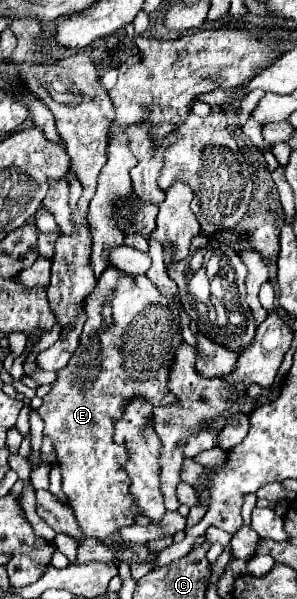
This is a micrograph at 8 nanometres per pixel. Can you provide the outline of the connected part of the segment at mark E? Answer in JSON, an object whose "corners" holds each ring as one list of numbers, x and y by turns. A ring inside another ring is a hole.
{"corners":[[110,267,104,271,104,277,98,279,96,289,88,297,86,303,88,319,84,323,80,345,76,353,72,355,66,369,58,371,56,383,52,383,52,391,44,397,42,407,36,411,44,421,44,435,48,435,54,443,54,451,58,457,58,465,62,471,62,491,68,497,68,503,74,511,74,517,80,525,80,529,100,543,108,547,118,547,116,559,122,563,156,563,158,553,152,553,148,549,148,543,130,543,130,547,124,547,124,541,120,539,120,529,134,523,136,515,142,515,138,511,138,503,130,493,128,475,124,469,120,469,120,463,128,457,124,451,124,445,116,445,112,439,112,415,120,411,120,399,128,399,128,395,144,395,144,399,156,403,174,403,172,395,166,391,166,379,172,365,172,351,182,343,180,337,180,307,172,301,168,301,146,275,128,277,118,267],[110,303,114,311,114,325,104,327,102,325,102,305]]}

